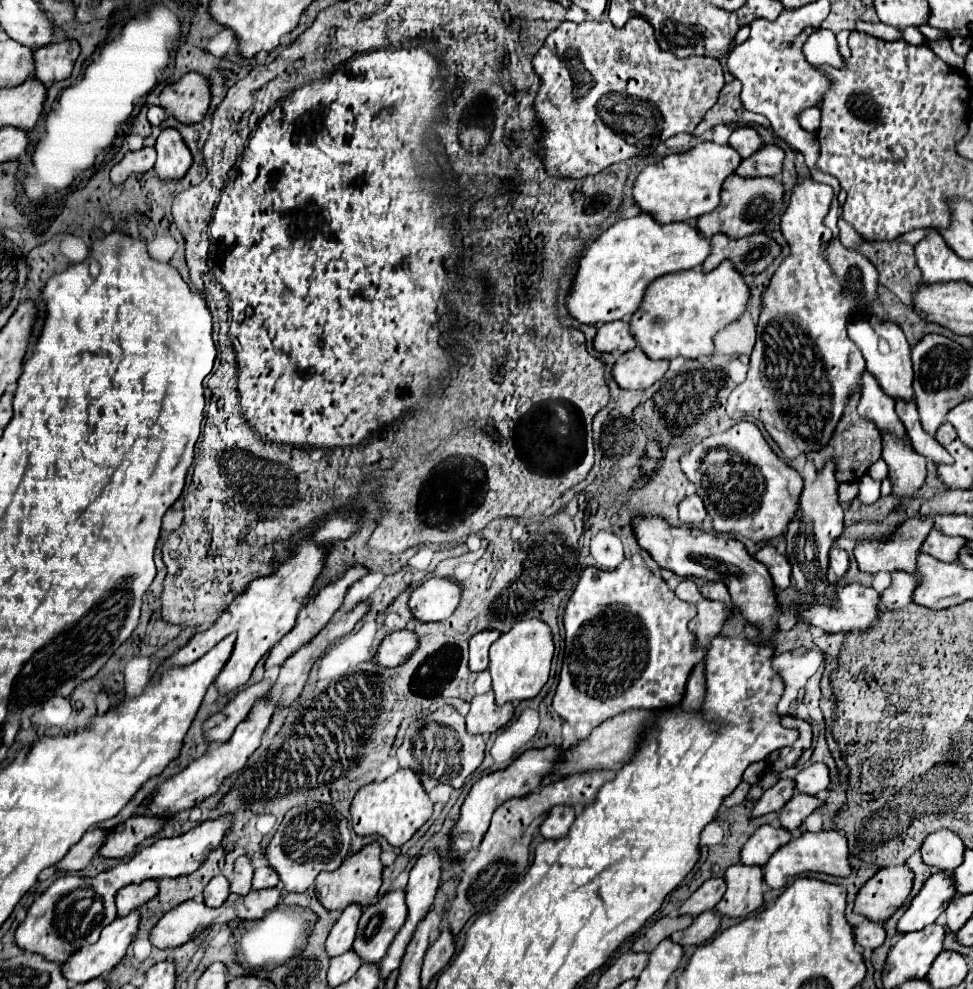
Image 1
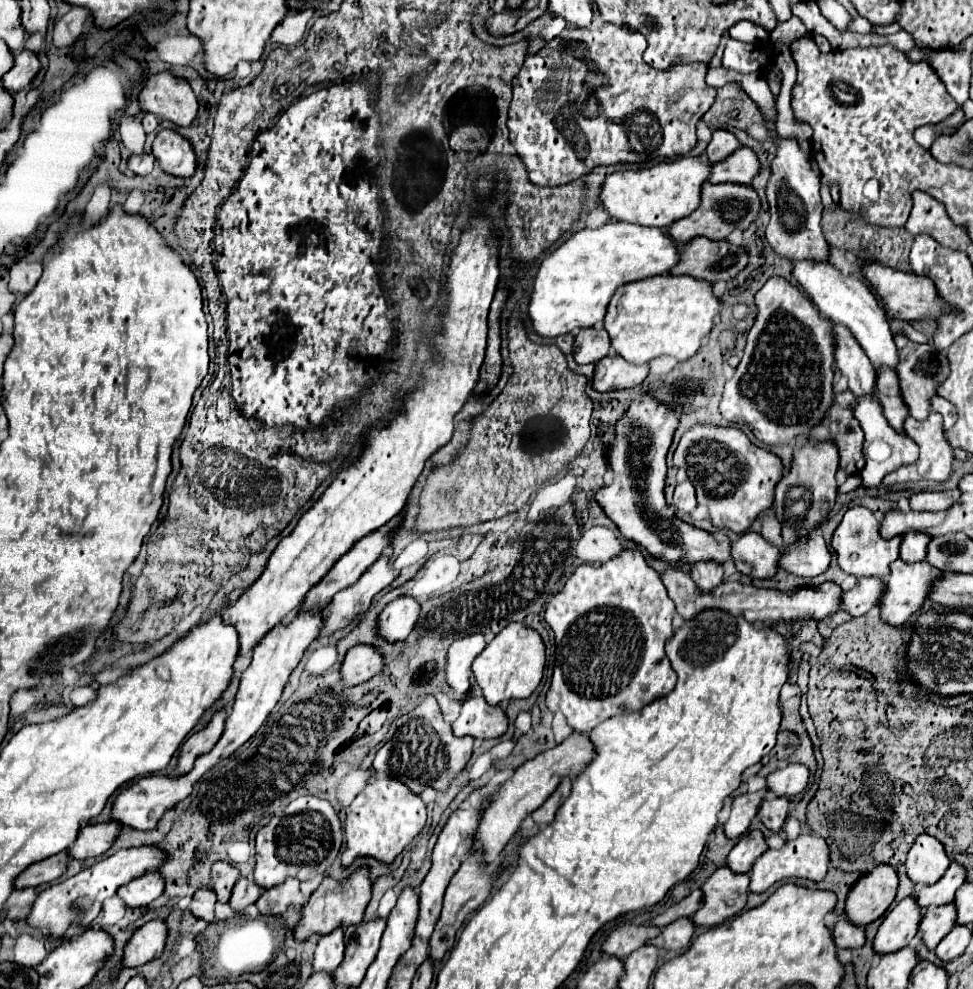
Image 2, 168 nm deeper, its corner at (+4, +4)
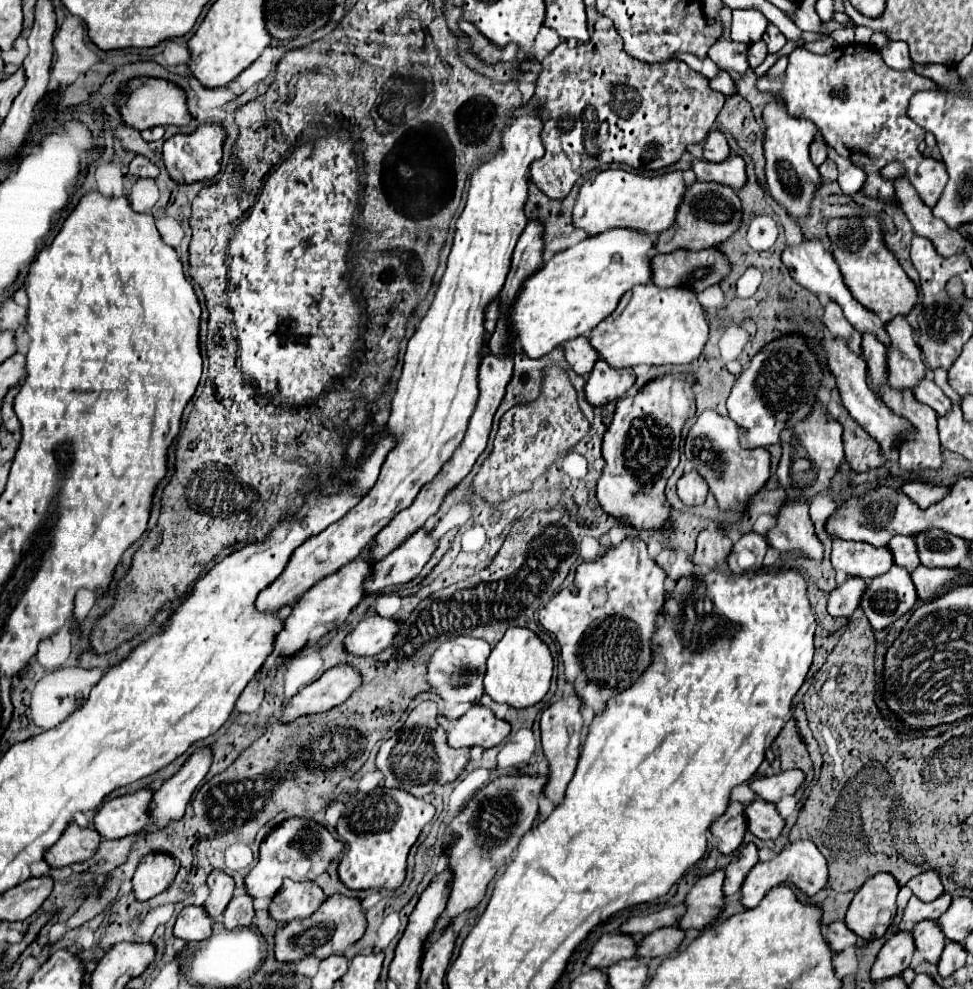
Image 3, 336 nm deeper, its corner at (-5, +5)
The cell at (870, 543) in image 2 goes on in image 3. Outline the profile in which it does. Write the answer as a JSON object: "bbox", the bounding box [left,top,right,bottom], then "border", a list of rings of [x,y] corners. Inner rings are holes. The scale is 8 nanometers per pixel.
{"bbox":[831,539,893,579],"border":[[[833,539],[831,563],[835,571],[873,579],[893,567],[893,555],[889,547],[871,547],[869,543],[855,543],[845,539]]]}

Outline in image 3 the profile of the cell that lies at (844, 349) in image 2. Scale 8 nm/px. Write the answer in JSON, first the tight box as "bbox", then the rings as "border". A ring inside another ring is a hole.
{"bbox":[823,301,861,355],"border":[[[829,301],[823,313],[823,323],[825,327],[831,331],[833,337],[839,337],[847,343],[847,347],[851,351],[855,351],[855,355],[861,355],[861,333],[855,331],[855,327],[843,317],[843,311],[837,303]]]}

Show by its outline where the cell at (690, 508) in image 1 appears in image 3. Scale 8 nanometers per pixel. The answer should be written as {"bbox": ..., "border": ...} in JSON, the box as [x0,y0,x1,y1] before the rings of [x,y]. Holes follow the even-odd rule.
{"bbox":[677,471,709,505],"border":[[[691,471],[677,481],[677,495],[685,505],[703,505],[707,491],[709,487],[697,471]]]}

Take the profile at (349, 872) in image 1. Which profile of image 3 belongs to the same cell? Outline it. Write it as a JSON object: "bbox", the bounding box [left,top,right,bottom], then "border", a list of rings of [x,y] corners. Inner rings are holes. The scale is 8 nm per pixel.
{"bbox":[275,895,367,961],"border":[[[333,895],[323,901],[319,911],[303,921],[291,921],[275,933],[275,959],[277,961],[299,961],[303,955],[315,955],[317,959],[329,957],[331,953],[343,953],[349,943],[363,937],[367,929],[367,917],[361,907],[361,899],[345,895]]]}

